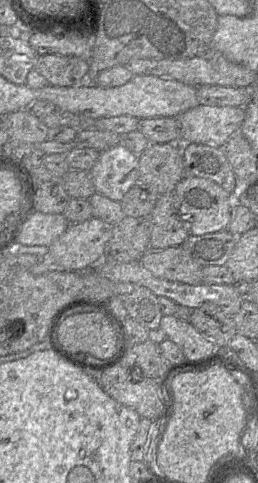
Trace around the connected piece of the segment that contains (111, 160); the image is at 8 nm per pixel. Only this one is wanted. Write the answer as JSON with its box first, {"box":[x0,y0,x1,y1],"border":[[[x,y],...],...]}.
{"box":[90,144,138,202],"border":[[[118,144],[100,152],[90,173],[96,193],[120,202],[138,181],[138,155]]]}

